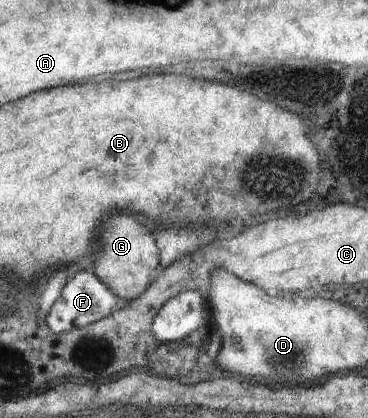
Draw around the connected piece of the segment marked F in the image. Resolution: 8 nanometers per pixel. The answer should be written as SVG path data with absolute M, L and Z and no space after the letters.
M79 272L64 285L61 295L50 308L46 321L57 335L82 328L110 316L122 306L121 299L93 272Z

